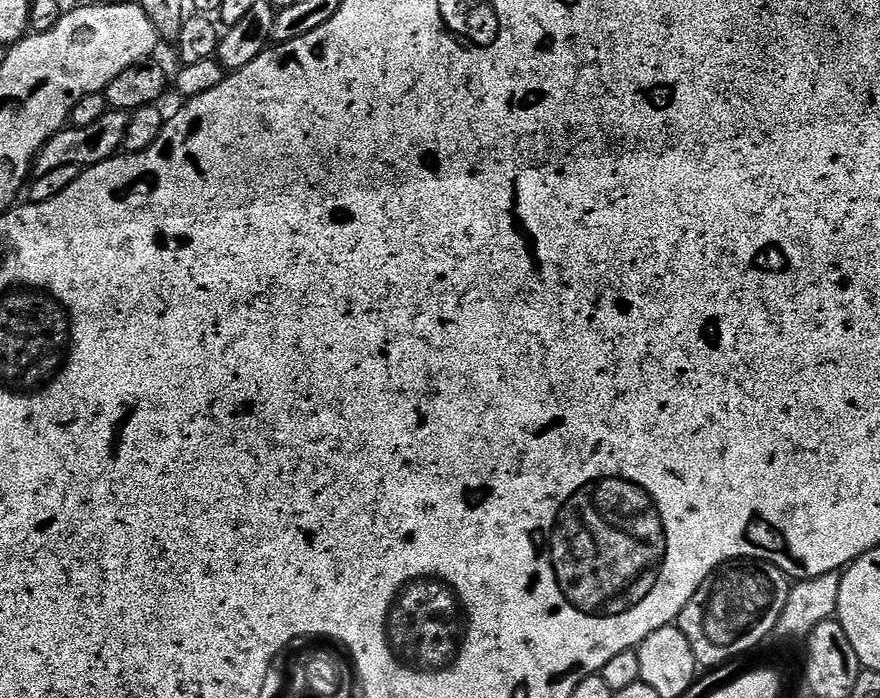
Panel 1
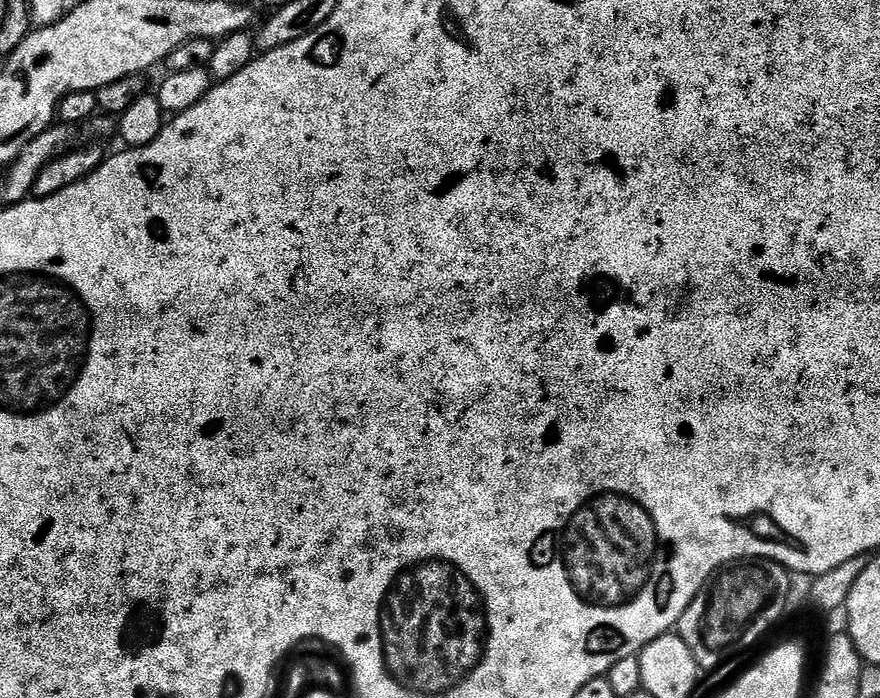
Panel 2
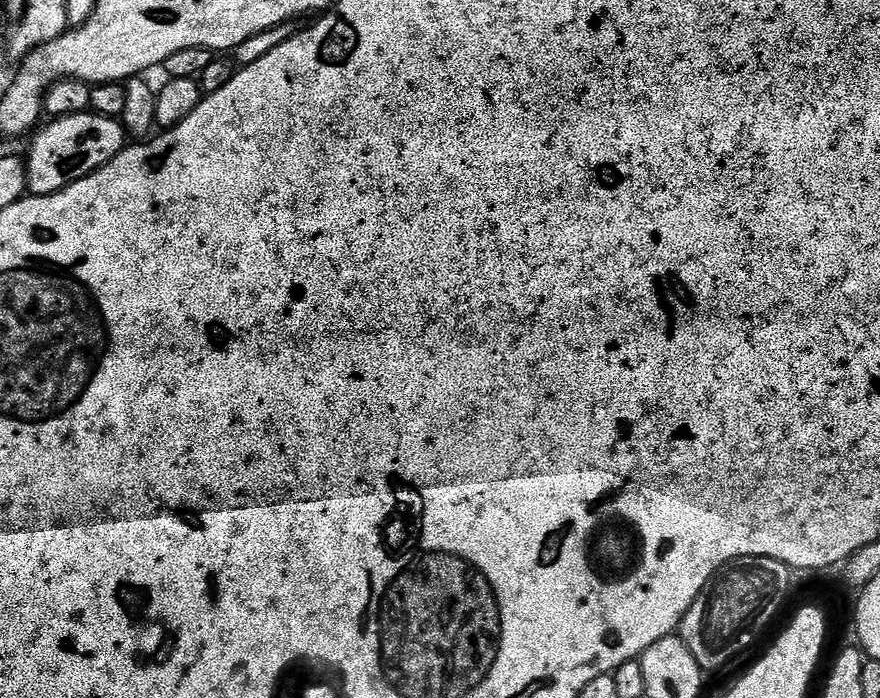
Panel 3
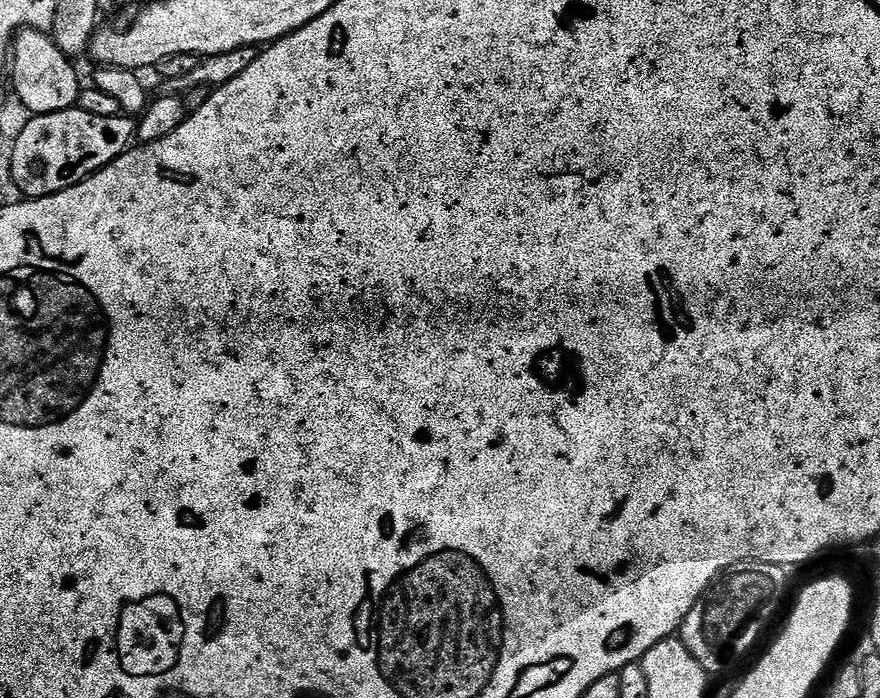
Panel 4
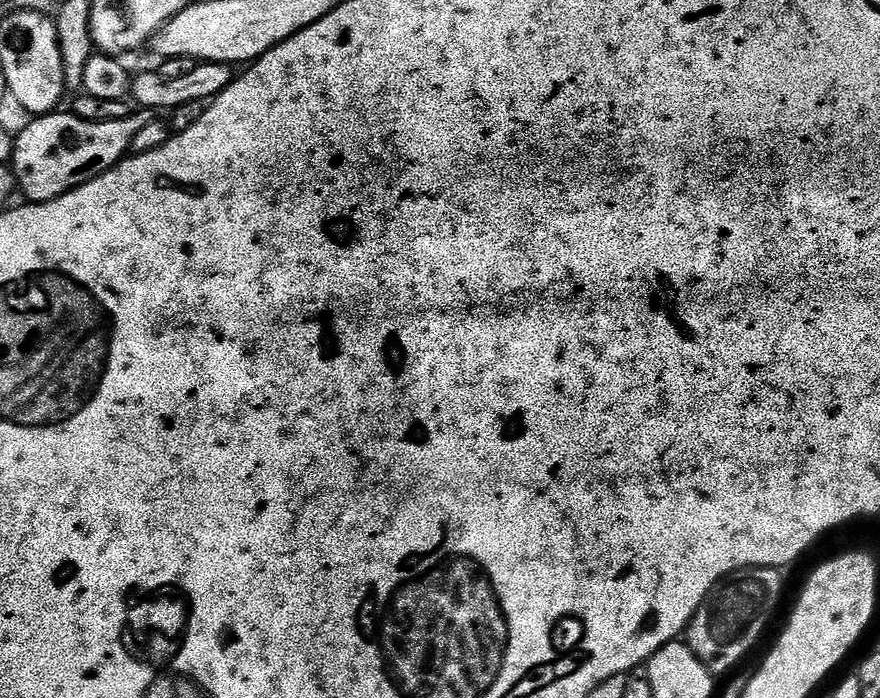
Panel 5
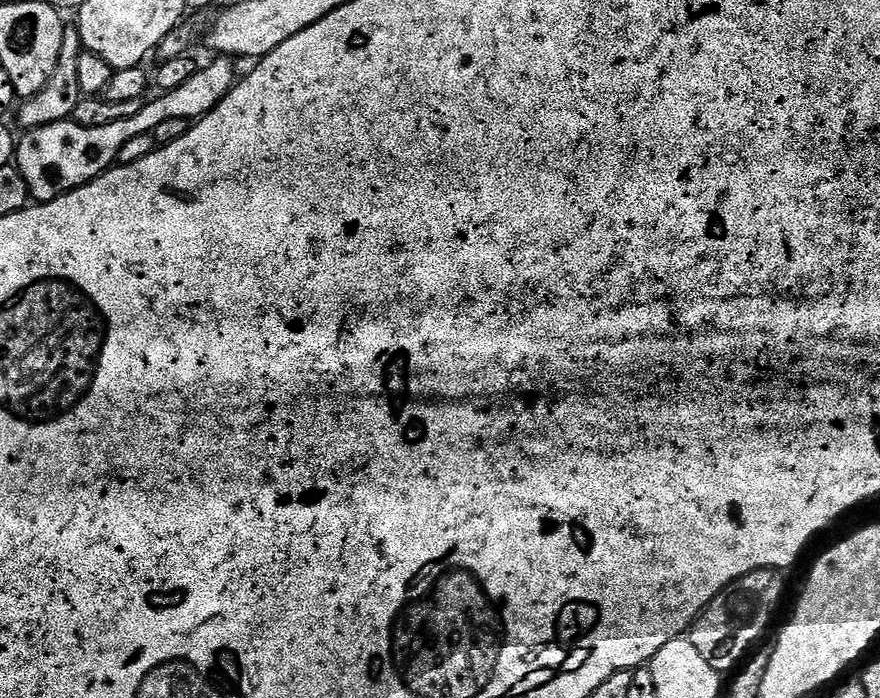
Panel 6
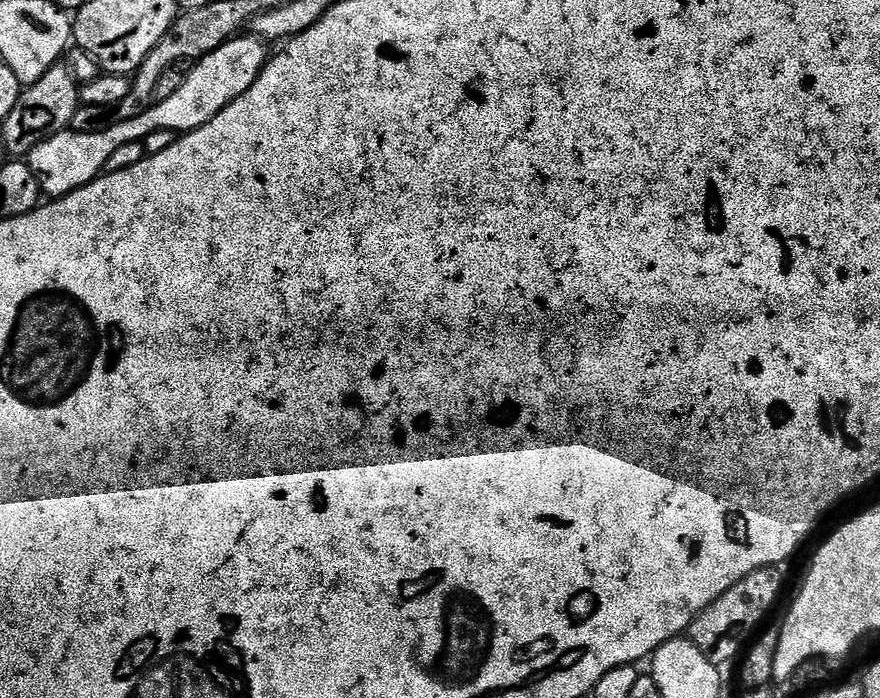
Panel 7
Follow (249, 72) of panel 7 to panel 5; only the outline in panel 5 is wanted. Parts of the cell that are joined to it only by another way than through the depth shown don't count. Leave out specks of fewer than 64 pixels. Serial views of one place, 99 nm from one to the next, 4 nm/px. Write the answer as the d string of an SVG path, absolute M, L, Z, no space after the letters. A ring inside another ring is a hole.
M57 110L46 116L37 116L29 119L28 125L21 130L20 136L15 137L12 145L12 159L10 167L16 178L16 187L22 193L23 199L33 204L45 204L47 200L58 198L78 186L82 186L87 180L102 175L114 165L129 155L134 134L142 130L154 118L153 113L148 110L133 111L126 118L117 120L83 120L73 116L71 111Z

